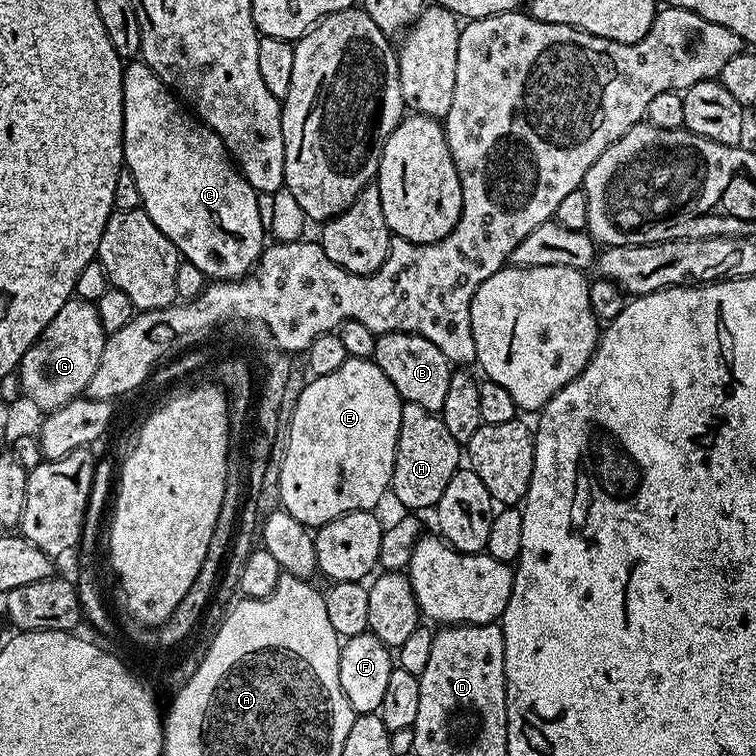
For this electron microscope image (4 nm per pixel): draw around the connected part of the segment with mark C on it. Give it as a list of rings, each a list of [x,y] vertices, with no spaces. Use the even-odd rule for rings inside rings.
[[[140,58],[124,64],[124,163],[127,172],[134,174],[134,182],[138,182],[138,194],[145,214],[151,218],[154,226],[158,226],[158,230],[162,230],[162,234],[166,234],[166,238],[170,238],[170,242],[174,242],[174,246],[187,263],[198,266],[198,270],[202,270],[202,274],[209,281],[239,280],[253,271],[256,261],[260,259],[260,254],[266,247],[266,239],[264,240],[266,231],[262,226],[262,218],[259,217],[256,189],[251,188],[248,185],[247,178],[240,173],[232,157],[228,155],[220,135],[214,129],[208,127],[207,124],[197,119],[177,99],[172,89],[165,86],[156,77],[151,66],[144,63],[143,59]]]

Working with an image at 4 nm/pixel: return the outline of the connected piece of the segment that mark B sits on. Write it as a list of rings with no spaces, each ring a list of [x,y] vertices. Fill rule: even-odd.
[[[409,332],[379,333],[372,359],[386,374],[386,378],[390,378],[403,403],[417,404],[437,414],[442,412],[454,368],[448,363],[446,354],[442,354],[442,350],[438,350],[430,338]]]

